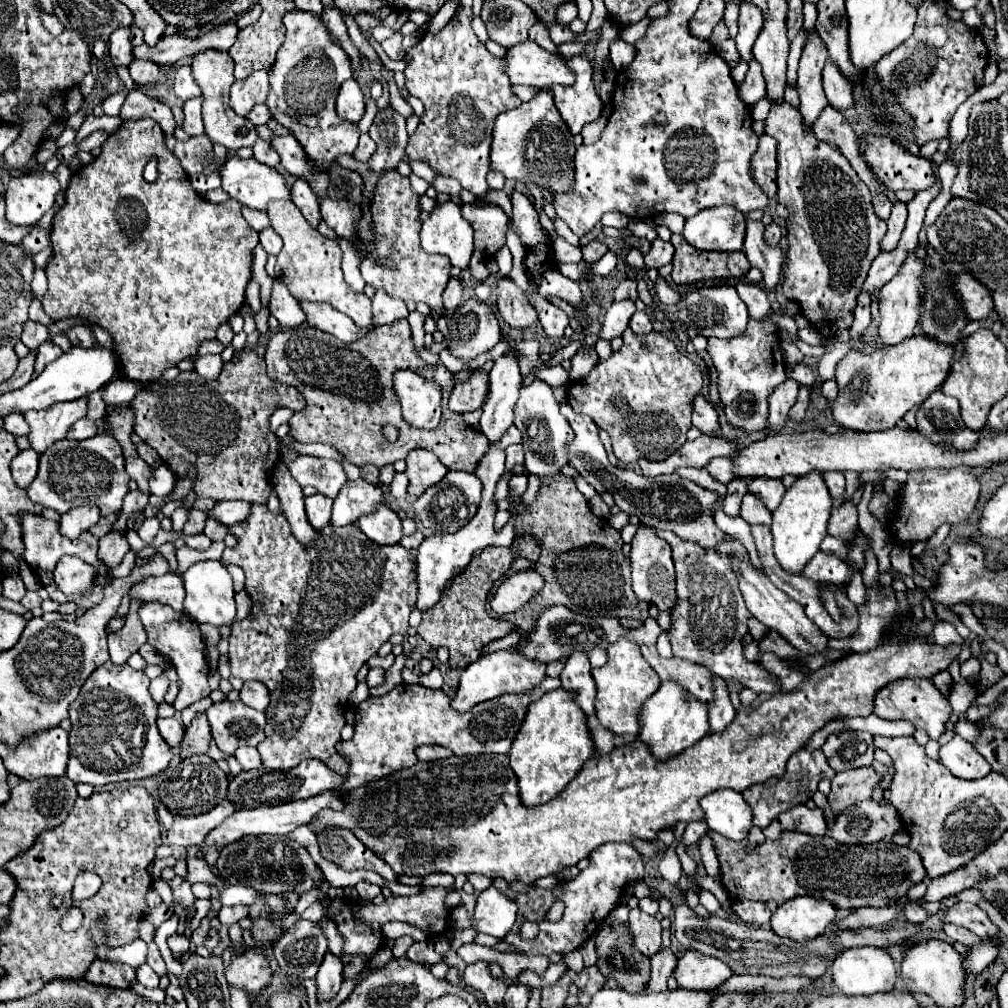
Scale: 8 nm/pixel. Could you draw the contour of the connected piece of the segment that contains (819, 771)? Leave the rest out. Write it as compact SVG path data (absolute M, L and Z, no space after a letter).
M800 749L798 753L794 753L794 757L790 757L790 761L786 763L786 773L778 779L778 781L764 781L762 785L752 785L750 789L746 789L744 799L746 803L750 803L752 807L752 823L760 829L766 829L770 825L772 819L776 819L782 811L806 803L818 789L818 783L822 779L832 779L836 775L834 769L830 769L824 753L820 749L816 751L808 751L808 749Z

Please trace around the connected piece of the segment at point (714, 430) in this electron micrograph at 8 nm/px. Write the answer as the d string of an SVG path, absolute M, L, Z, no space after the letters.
M698 395L698 397L694 399L692 425L698 427L704 435L718 435L718 433L720 433L718 415L716 415L714 407L712 407L712 405L702 397L702 395Z

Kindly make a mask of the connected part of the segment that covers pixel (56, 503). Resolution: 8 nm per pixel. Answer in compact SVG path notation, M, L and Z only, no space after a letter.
M100 433L86 441L62 439L40 455L40 471L26 489L34 503L66 513L78 505L98 505L102 515L118 513L124 501L124 455L110 433Z

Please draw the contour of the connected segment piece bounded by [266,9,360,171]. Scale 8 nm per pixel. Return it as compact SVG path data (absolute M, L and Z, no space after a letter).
M296 9L296 11L292 11L284 17L284 25L286 25L286 39L280 45L278 59L274 61L272 71L270 71L270 93L268 93L268 99L266 99L266 107L270 109L272 117L282 127L286 127L296 137L296 141L300 141L302 149L306 151L306 157L310 157L310 161L318 163L324 171L330 171L330 167L334 167L334 163L340 155L344 155L344 153L352 155L354 153L354 149L358 147L358 137L360 137L356 123L342 121L336 115L338 89L346 79L352 77L350 57L346 55L346 51L340 45L334 45L330 41L326 25L310 13Z

